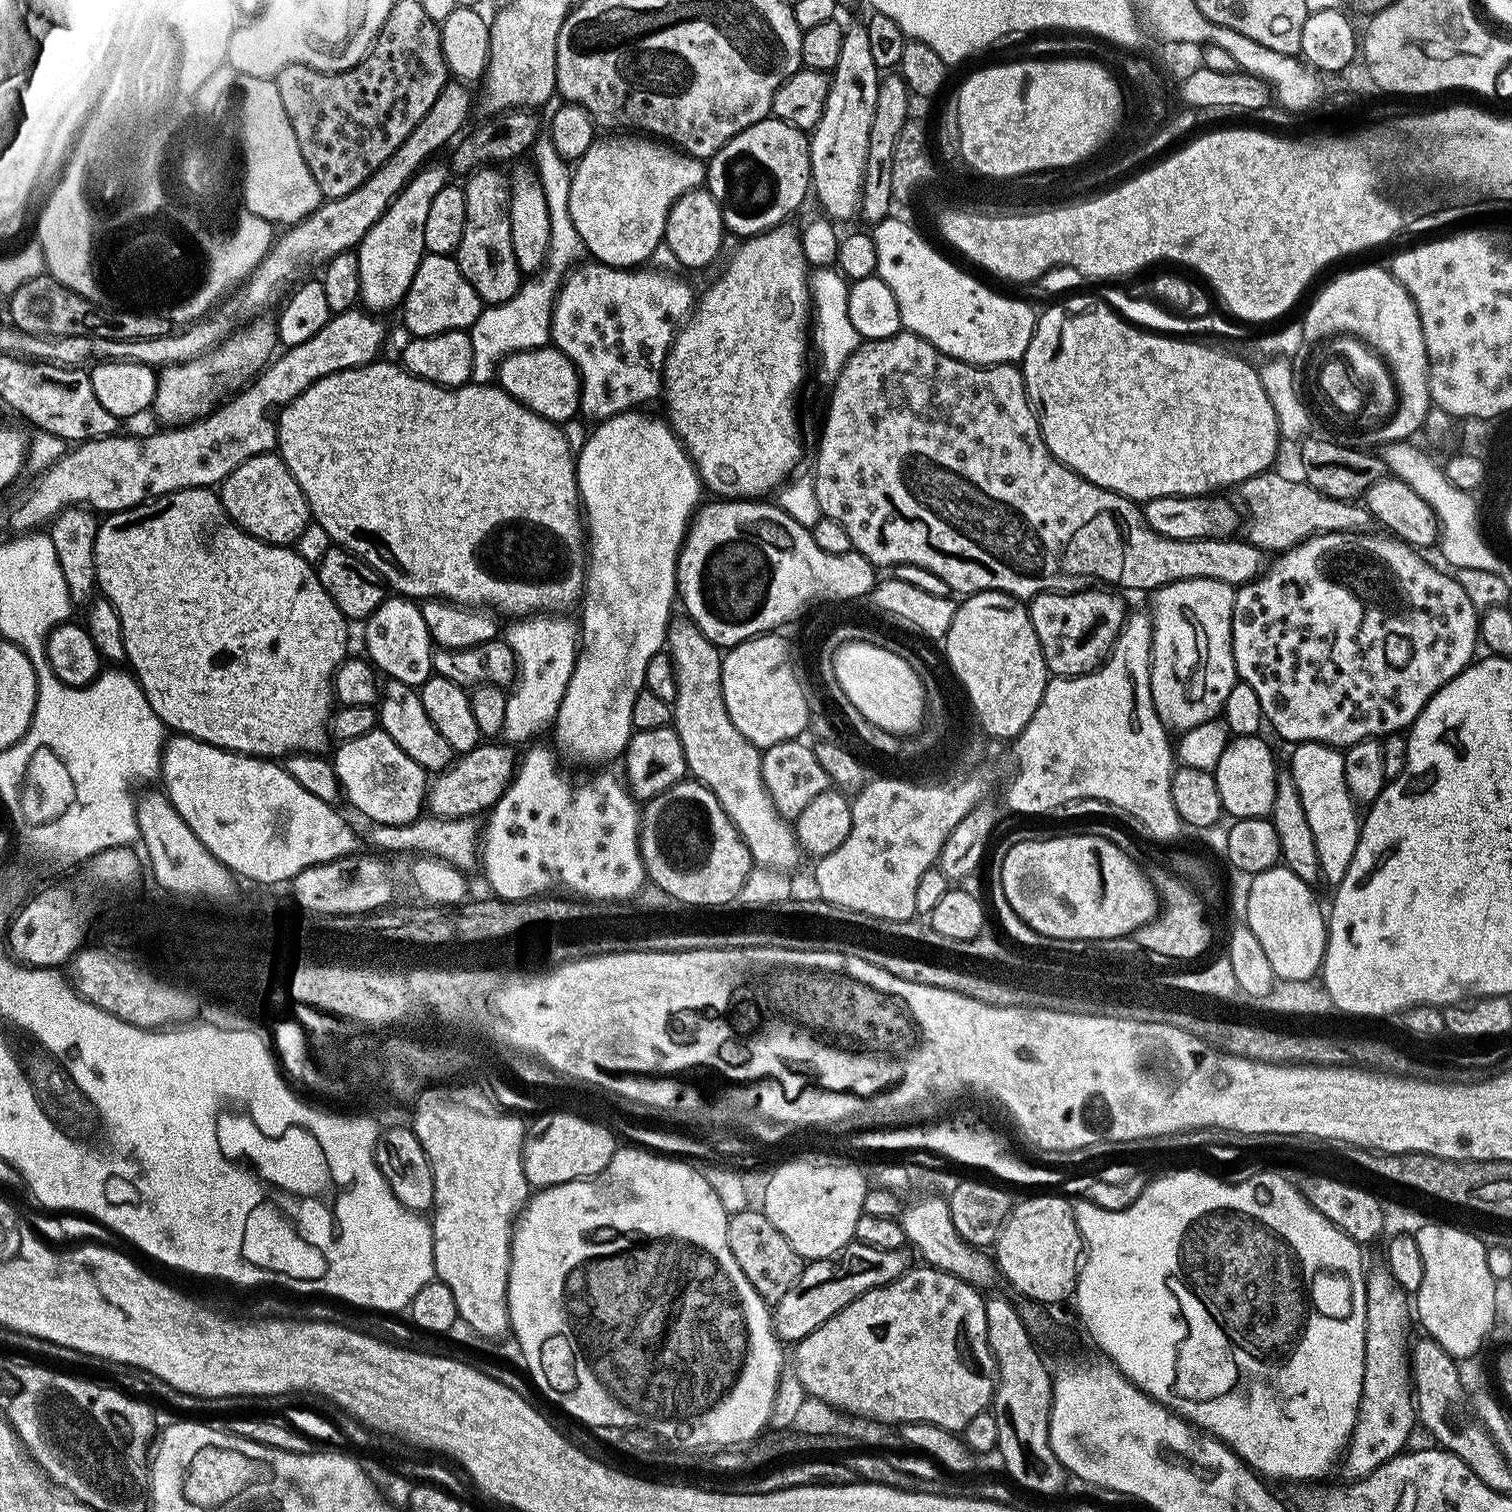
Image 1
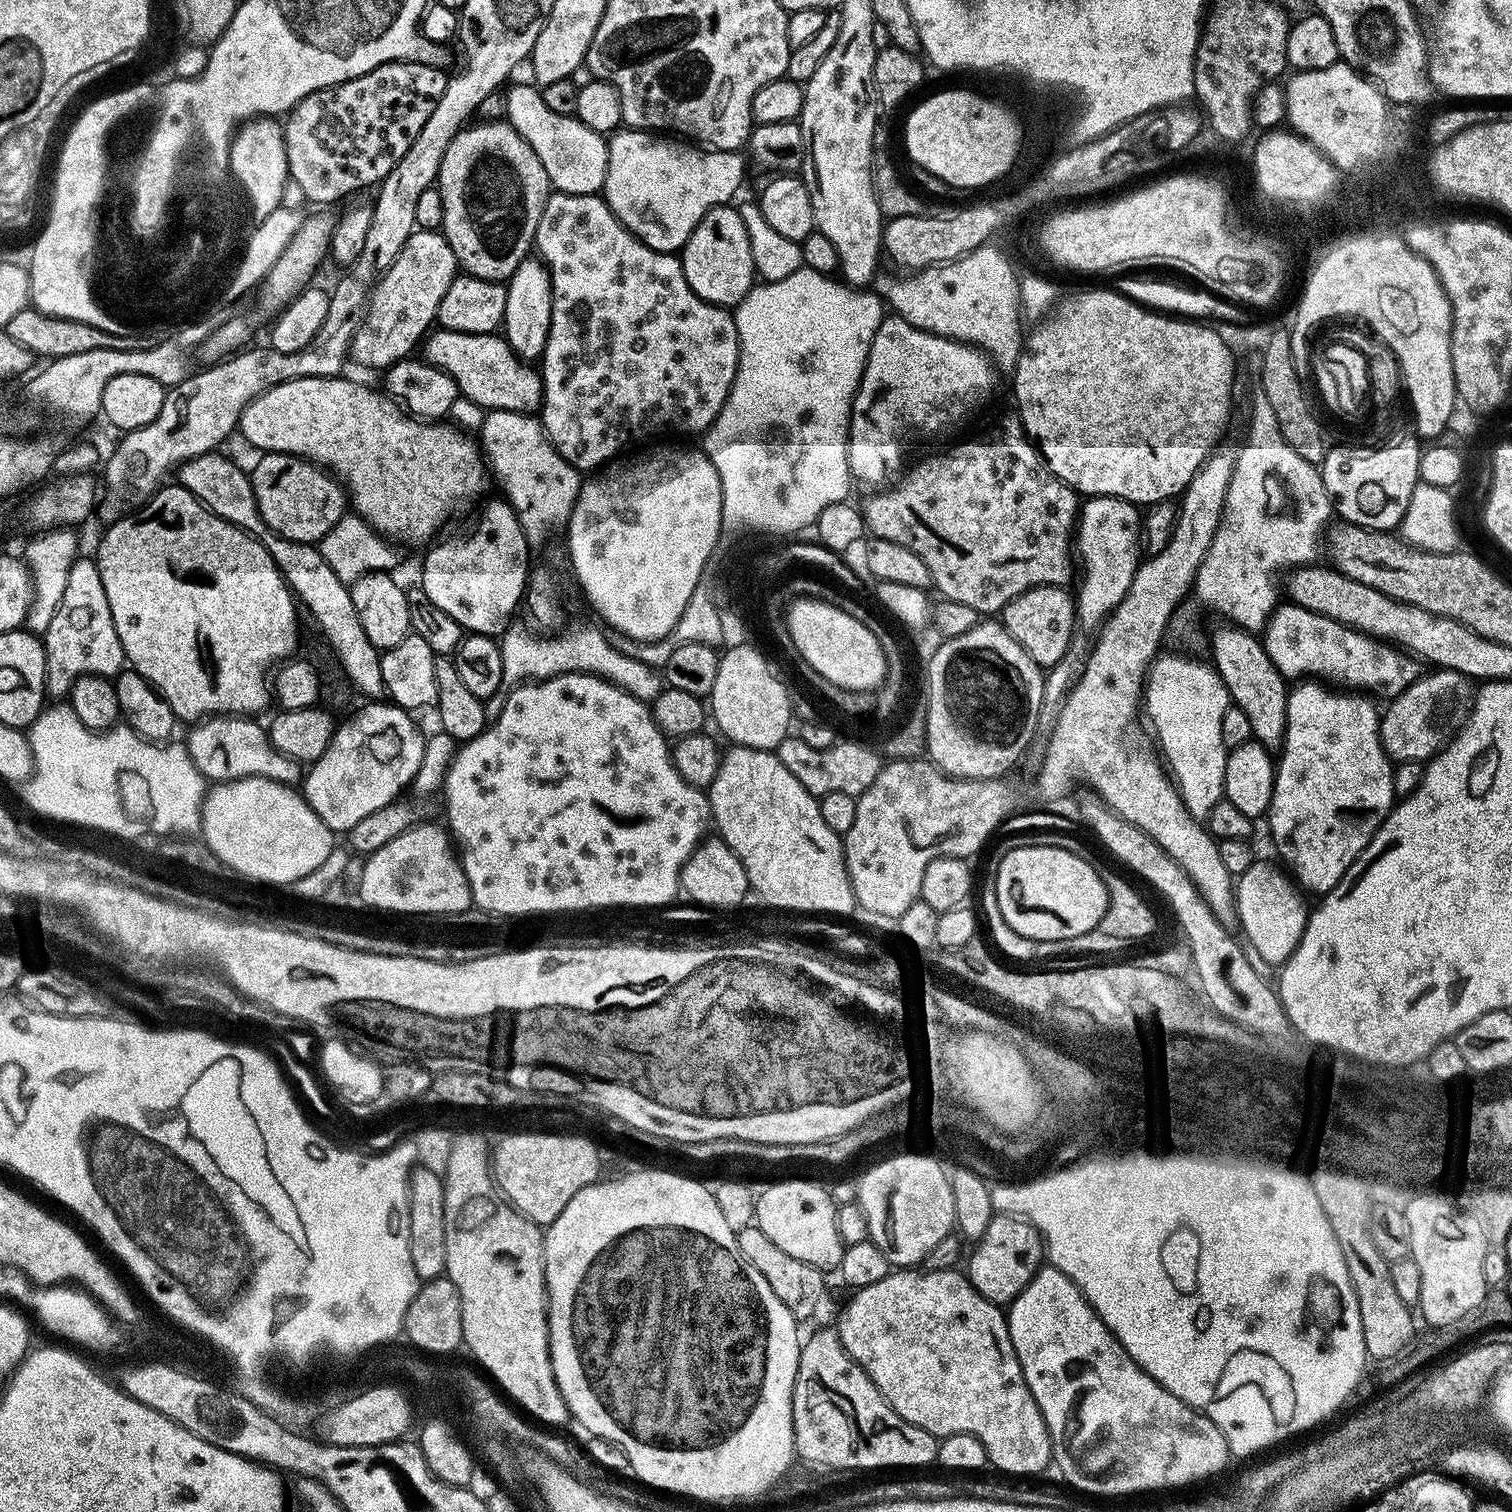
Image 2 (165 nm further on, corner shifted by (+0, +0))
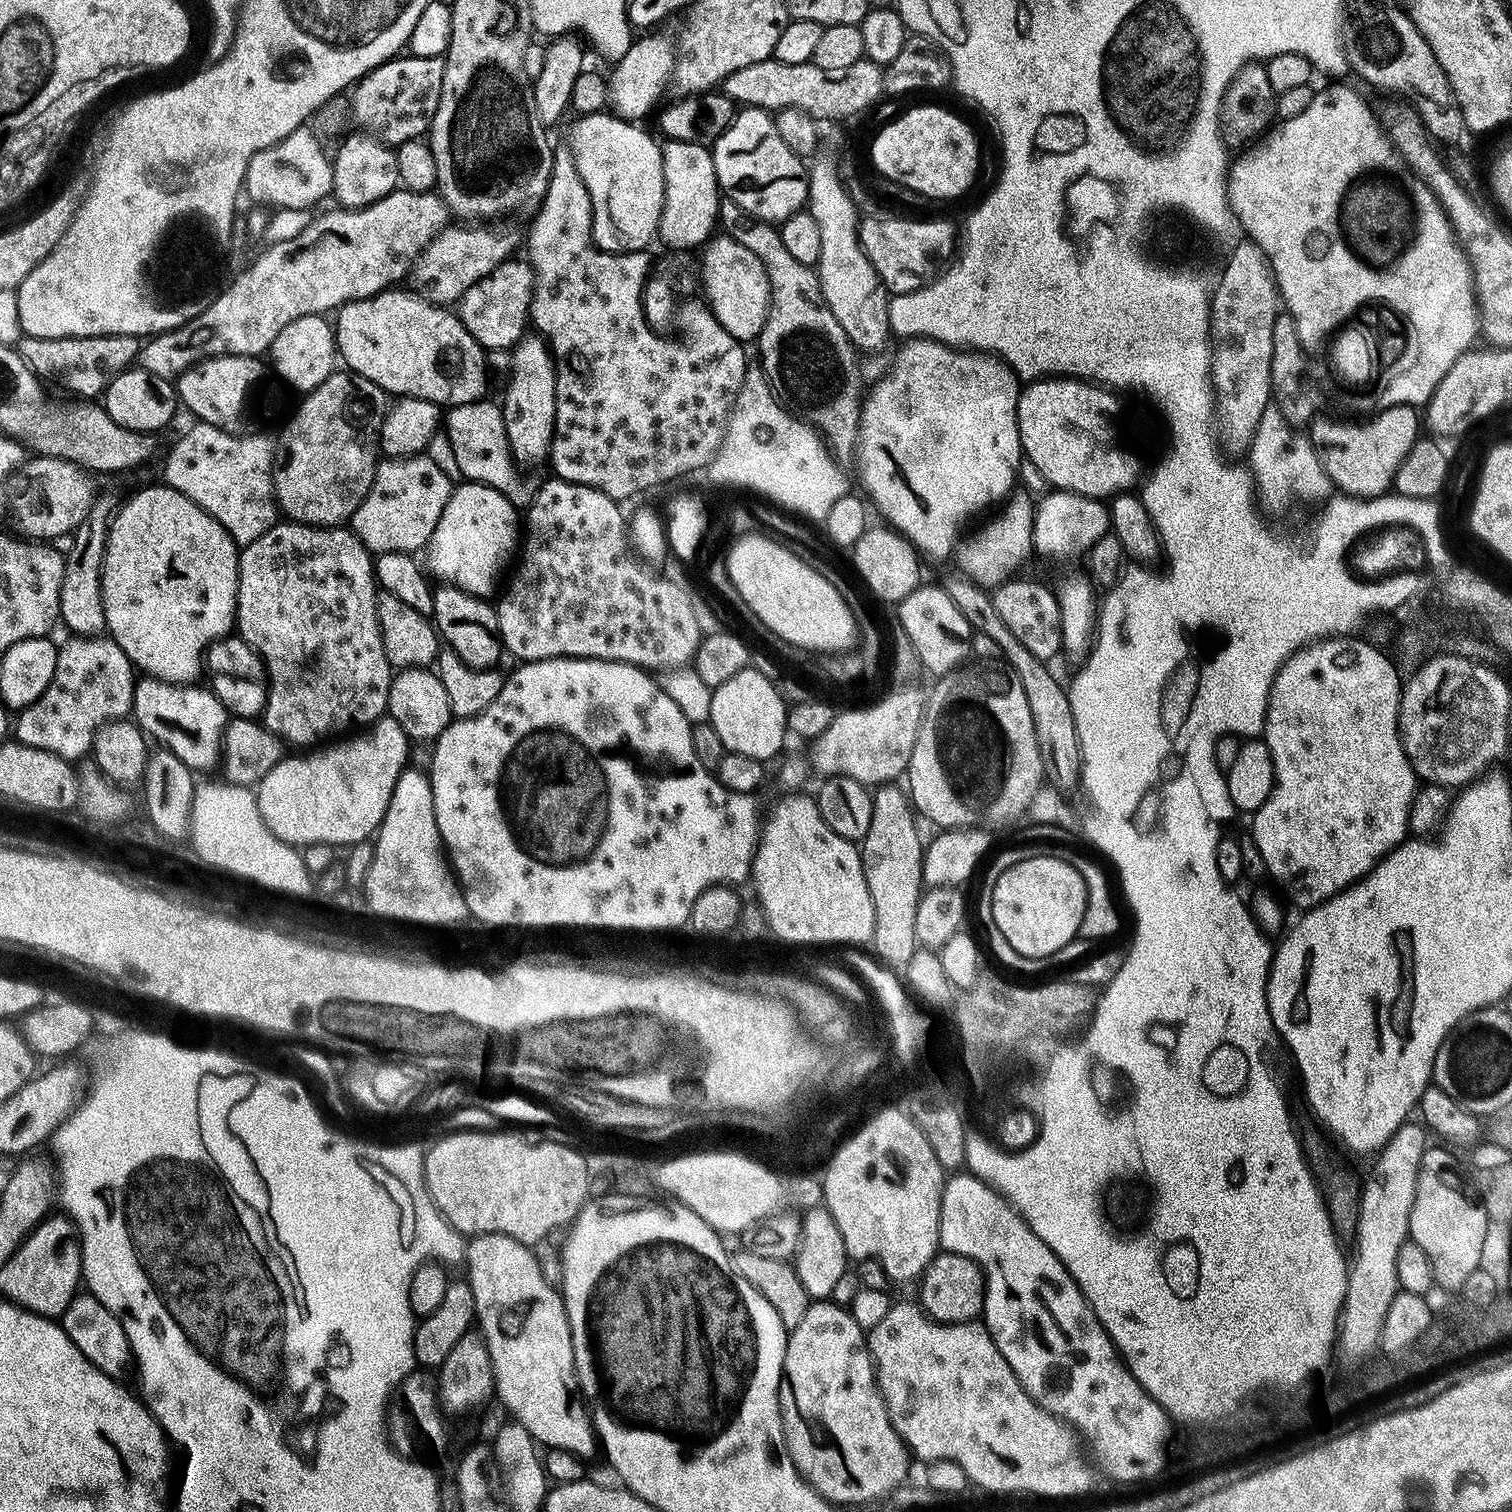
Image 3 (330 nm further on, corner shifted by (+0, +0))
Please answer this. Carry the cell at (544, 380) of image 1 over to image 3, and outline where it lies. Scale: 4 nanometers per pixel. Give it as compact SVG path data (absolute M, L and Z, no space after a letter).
M392 286L383 292L377 293L376 296L366 297L364 300L354 300L344 303L335 313L334 331L336 334L336 351L339 359L344 360L349 369L364 379L368 379L370 383L377 384L381 390L393 397L399 398L402 396L413 396L414 398L422 398L429 400L441 406L453 406L466 403L474 403L476 401L483 401L486 394L484 391L488 388L488 376L484 373L484 356L486 356L485 349L481 348L477 340L470 334L470 330L466 330L466 326L460 321L459 315L455 311L449 310L447 307L439 304L431 304L425 300L423 296L417 294L415 291L407 290L403 292L402 287Z

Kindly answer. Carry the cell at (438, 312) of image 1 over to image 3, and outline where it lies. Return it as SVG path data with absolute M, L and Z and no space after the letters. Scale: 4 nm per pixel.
M509 258L501 262L486 278L474 282L470 290L458 301L460 321L470 330L481 348L505 348L511 350L519 340L523 340L530 324L532 311L532 287L536 285L536 275L527 259Z

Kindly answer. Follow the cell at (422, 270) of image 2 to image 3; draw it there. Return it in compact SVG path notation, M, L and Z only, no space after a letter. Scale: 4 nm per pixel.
M500 224L496 229L488 228L492 226L460 226L464 228L454 228L447 226L424 249L421 250L420 256L417 257L411 267L410 281L411 287L415 289L419 295L423 296L431 304L439 304L441 306L452 306L459 301L461 296L466 294L466 290L470 290L470 286L474 286L474 282L478 282L482 278L486 278L486 274L490 274L498 265L513 255L512 252L516 247L521 247L522 232L519 232L512 224Z

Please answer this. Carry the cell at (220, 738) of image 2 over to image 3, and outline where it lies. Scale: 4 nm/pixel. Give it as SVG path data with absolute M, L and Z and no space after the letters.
M142 676L136 681L132 714L135 723L139 724L145 735L151 739L156 738L158 740L156 742L161 747L166 747L178 755L178 758L181 758L182 762L185 762L194 772L206 770L215 763L216 765L219 763L223 753L224 731L227 728L230 713L211 689L204 686L200 688L198 684L170 684L164 680Z

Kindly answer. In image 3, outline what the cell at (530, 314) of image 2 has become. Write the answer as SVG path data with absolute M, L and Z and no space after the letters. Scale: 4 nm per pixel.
M539 334L525 335L516 347L511 349L512 373L508 376L508 385L504 388L502 401L503 419L506 439L511 448L512 459L524 464L536 464L548 455L548 447L552 445L552 433L556 430L556 361L552 358L552 349L548 347L543 336Z

